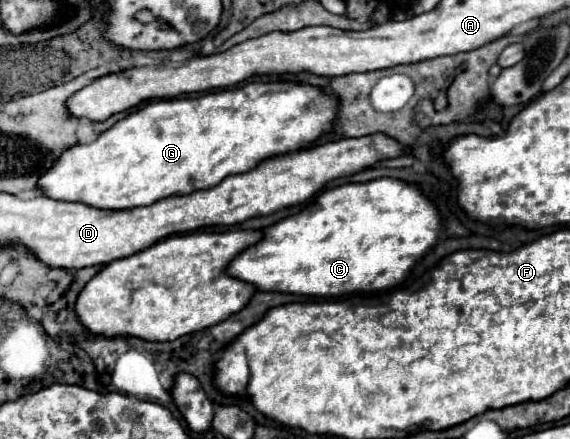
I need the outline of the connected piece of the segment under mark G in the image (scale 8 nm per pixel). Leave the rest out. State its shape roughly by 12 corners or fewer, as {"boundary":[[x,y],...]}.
{"boundary":[[294,82],[156,100],[38,178],[124,210],[330,132]]}

